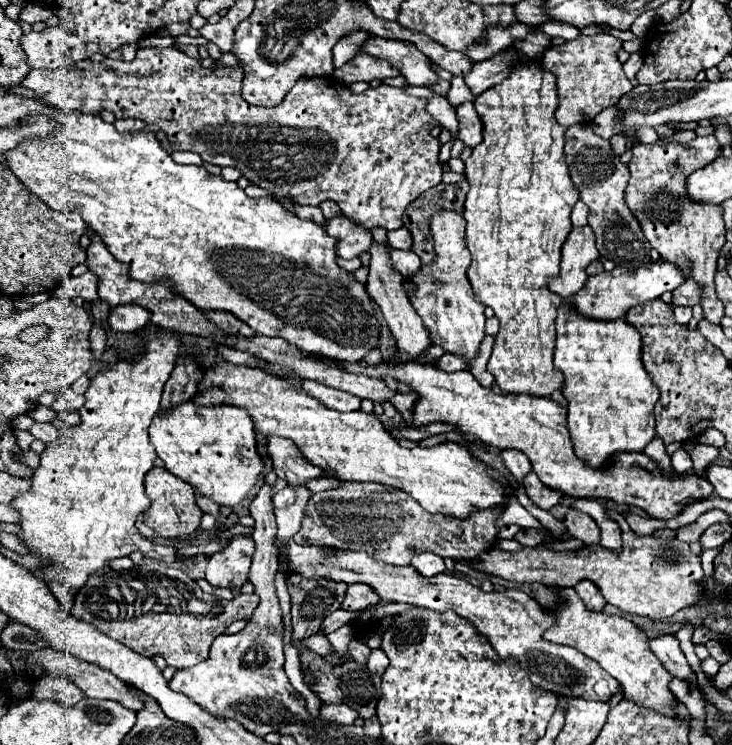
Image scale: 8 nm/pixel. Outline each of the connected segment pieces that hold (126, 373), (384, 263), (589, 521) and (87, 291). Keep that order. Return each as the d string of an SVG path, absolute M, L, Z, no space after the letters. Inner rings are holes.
M145 327L145 329L141 329L141 333L145 335L145 339L147 339L147 343L145 343L145 347L147 347L147 353L145 353L145 357L141 357L141 359L137 359L137 361L119 361L113 369L107 369L107 371L103 371L103 373L97 373L95 375L95 379L91 381L91 387L87 389L87 393L85 393L85 399L87 399L87 403L85 403L85 407L81 409L81 411L65 411L65 412L78 412L81 415L81 425L77 425L77 427L73 427L73 425L69 425L69 427L61 427L61 437L57 439L57 441L53 441L53 443L49 443L47 447L45 447L45 451L41 453L41 465L39 465L39 469L33 473L33 477L31 477L31 489L27 491L27 493L19 493L15 499L13 499L13 503L11 503L11 507L13 509L17 509L19 511L19 515L21 515L21 519L19 519L19 533L17 533L17 537L19 537L19 541L27 547L27 553L29 555L39 555L43 561L49 561L49 563L45 563L45 567L41 567L39 571L33 571L33 575L39 579L39 581L43 581L43 583L65 583L65 585L69 585L71 587L71 591L73 593L77 593L85 583L87 583L87 579L93 575L93 573L97 573L97 571L101 571L109 561L113 561L113 559L117 559L117 557L123 557L123 555L131 555L133 551L139 551L139 553L143 553L145 557L151 557L151 559L157 559L157 561L165 561L165 563L173 563L173 561L179 561L179 557L175 555L175 547L169 547L169 545L157 545L157 543L153 543L153 541L149 541L147 537L143 537L139 531L137 531L137 527L135 527L135 519L137 519L137 515L141 515L141 513L145 513L147 509L149 509L149 497L145 495L145 489L143 489L143 477L147 475L147 471L153 467L153 463L155 463L155 459L157 459L157 455L155 455L155 449L153 449L153 445L149 443L149 427L151 427L151 423L153 423L153 417L155 417L155 413L159 411L159 401L161 401L161 393L163 393L163 385L165 385L165 381L169 379L169 375L171 375L171 371L173 371L173 367L175 367L175 357L177 357L177 337L175 337L175 333L173 331L159 331L157 327Z
M373 243L371 265L369 265L369 279L367 279L365 285L367 285L367 291L369 291L371 299L381 307L383 317L385 317L385 321L387 321L387 325L389 325L395 341L397 341L397 347L401 351L401 359L399 361L409 361L409 359L415 359L431 343L429 343L429 333L425 333L421 317L417 315L417 311L409 303L409 297L407 297L405 289L401 287L401 281L403 281L401 273L397 273L391 267L391 261L389 261L389 255L387 255L387 245Z
M569 511L565 517L565 525L567 525L567 533L573 539L581 539L583 545L599 545L601 539L601 529L595 523L593 517L581 513L581 511Z
M87 271L87 273L79 275L79 277L69 277L69 279L65 279L65 281L55 289L53 295L57 295L57 297L67 297L67 299L79 295L79 297L83 297L85 301L97 301L97 299L99 299L99 295L97 295L97 285L99 285L99 277L97 277L93 271Z

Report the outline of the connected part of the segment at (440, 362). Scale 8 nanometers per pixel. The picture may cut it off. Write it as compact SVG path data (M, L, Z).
M445 353L441 359L437 359L437 361L435 361L435 367L441 369L441 371L447 371L447 373L467 369L463 357L457 357L457 355L451 355L451 353Z

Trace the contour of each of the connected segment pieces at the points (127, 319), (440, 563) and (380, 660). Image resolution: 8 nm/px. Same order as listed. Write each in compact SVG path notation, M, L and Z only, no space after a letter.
M119 305L109 313L109 325L113 331L131 333L149 323L151 313L141 305Z
M419 553L417 557L413 557L411 565L423 573L425 577L433 577L437 573L443 573L445 571L445 559L435 555L435 553Z
M373 649L373 653L369 655L369 661L367 661L367 669L375 675L383 675L385 669L389 665L389 659L387 655L381 651L381 649Z

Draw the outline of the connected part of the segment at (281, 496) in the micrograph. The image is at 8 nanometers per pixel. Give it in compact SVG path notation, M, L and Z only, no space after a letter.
M287 485L283 489L279 489L275 495L273 495L273 505L275 507L289 507L295 503L295 491Z

